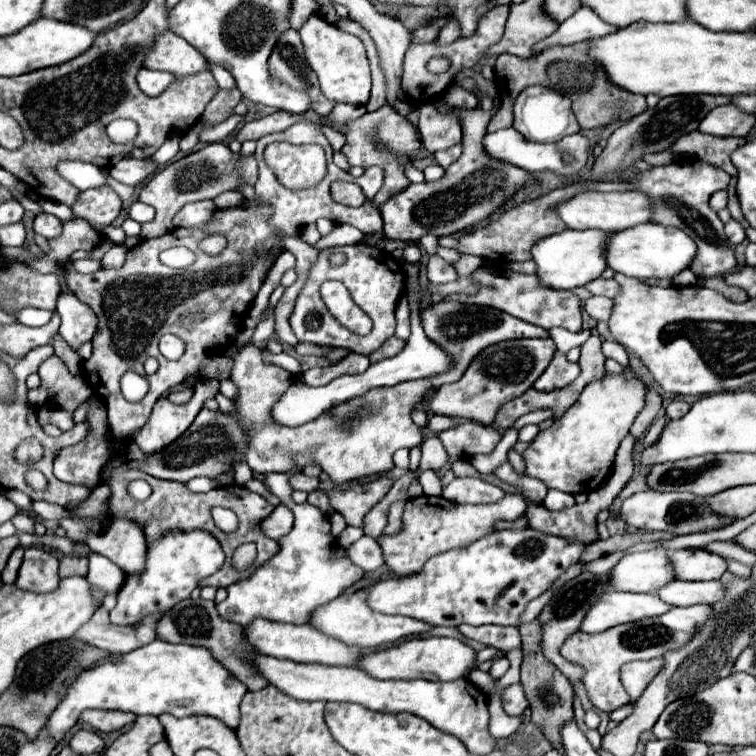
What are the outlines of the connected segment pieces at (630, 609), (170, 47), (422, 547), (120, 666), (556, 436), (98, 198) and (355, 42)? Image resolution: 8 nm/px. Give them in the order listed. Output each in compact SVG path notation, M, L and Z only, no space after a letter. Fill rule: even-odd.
M605 592L587 612L581 622L581 632L597 634L607 628L637 622L641 618L661 616L671 606L661 602L655 594L631 594L631 592Z
M173 32L155 36L151 48L143 52L143 68L165 70L171 74L197 74L207 68L207 62L199 50Z
M505 494L499 502L493 504L455 504L445 500L443 496L419 496L411 498L405 504L403 512L403 528L395 536L381 536L377 542L383 550L385 564L395 576L409 576L419 574L423 564L441 552L447 552L451 548L463 548L495 530L495 522L511 522L523 516L527 510L527 504L523 496Z
M153 640L151 644L137 648L127 654L107 656L107 660L83 670L75 682L67 688L65 698L59 702L55 712L49 716L49 730L59 742L71 726L75 726L79 714L87 708L133 712L137 716L161 716L173 714L177 718L191 714L215 716L229 728L239 726L239 704L247 688L233 678L207 648L169 644Z
M633 370L633 376L607 374L585 386L579 400L553 422L551 428L539 432L529 448L523 452L525 476L541 480L547 488L577 494L599 488L607 480L615 452L621 440L629 434L637 414L645 408L645 394L649 386Z
M101 186L101 188L91 188L79 192L75 206L71 206L73 214L79 218L85 218L93 230L99 234L103 228L107 228L121 212L121 198L111 186Z
M319 14L309 16L309 20L301 26L299 34L303 40L303 58L307 60L309 68L317 74L321 82L321 92L335 102L345 102L355 106L367 104L372 79L363 42L357 36L341 32L333 24L325 22Z

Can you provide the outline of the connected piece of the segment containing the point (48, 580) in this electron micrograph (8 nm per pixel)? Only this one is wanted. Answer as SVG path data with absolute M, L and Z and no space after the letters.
M31 546L25 550L15 586L19 586L19 590L37 592L37 594L53 592L59 584L57 566L59 566L59 560L51 552Z

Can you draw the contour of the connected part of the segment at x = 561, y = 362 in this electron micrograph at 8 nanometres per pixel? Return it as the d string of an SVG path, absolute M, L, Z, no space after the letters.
M555 352L553 362L537 378L533 388L539 392L553 392L553 390L559 390L559 388L571 384L577 376L579 376L579 364L569 364L563 354Z

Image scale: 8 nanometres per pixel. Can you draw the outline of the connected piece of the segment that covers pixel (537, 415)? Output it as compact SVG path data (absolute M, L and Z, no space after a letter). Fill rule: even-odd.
M537 409L521 416L513 425L514 428L520 430L523 426L528 424L540 424L546 419L553 418L553 411L551 409Z

